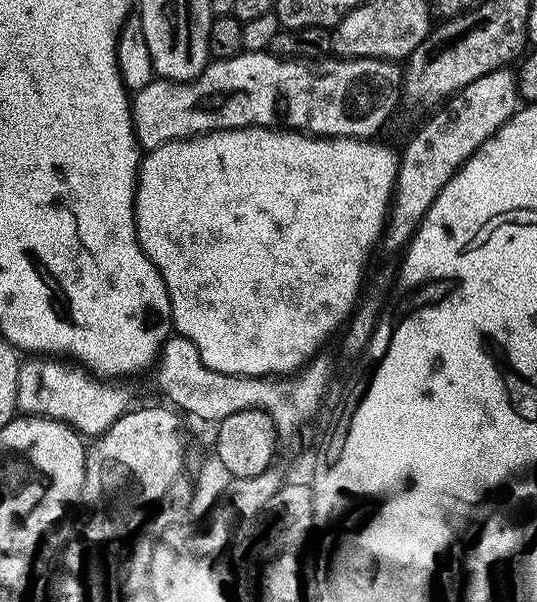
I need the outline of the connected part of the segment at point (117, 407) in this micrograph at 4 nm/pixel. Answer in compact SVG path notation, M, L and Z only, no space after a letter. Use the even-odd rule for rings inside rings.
M35 354L19 365L18 411L28 416L60 420L68 428L74 428L80 437L94 438L109 430L109 426L113 426L113 422L117 422L117 418L132 407L131 392L123 384L126 383L100 378L78 362Z

